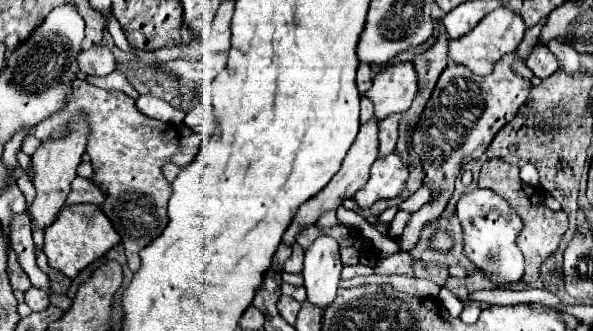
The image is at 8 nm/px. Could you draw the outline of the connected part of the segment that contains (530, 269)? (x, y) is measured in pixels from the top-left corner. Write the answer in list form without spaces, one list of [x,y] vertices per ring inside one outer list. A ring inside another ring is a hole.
[[[491,159],[491,161],[485,161],[481,165],[479,187],[481,189],[491,189],[497,195],[503,195],[509,201],[509,205],[521,215],[525,227],[523,227],[523,231],[521,231],[521,235],[517,239],[517,245],[521,247],[521,251],[525,255],[525,279],[523,279],[523,283],[527,283],[527,285],[533,283],[539,277],[541,263],[549,255],[553,255],[557,251],[559,243],[561,243],[561,237],[567,231],[567,215],[565,215],[565,211],[555,213],[549,207],[545,207],[541,203],[543,189],[533,189],[527,183],[523,183],[521,177],[519,177],[519,167],[511,165],[511,163],[505,163],[501,159]],[[541,251],[543,251],[543,261],[541,261]],[[547,251],[549,251],[549,255],[547,255]]]

